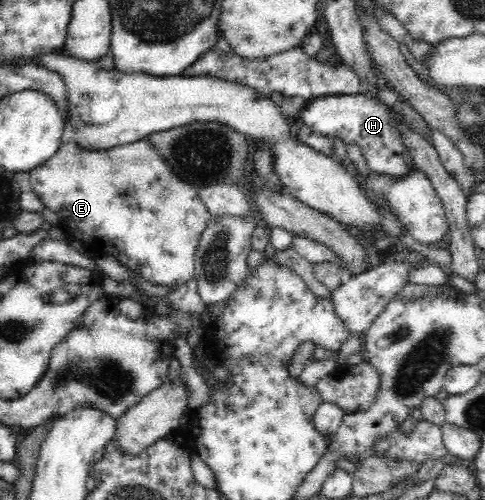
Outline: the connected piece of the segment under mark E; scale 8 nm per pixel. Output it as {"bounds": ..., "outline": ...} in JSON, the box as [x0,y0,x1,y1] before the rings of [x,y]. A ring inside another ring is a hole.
{"bounds":[30,140,210,291],"outline":[[[148,140],[135,141],[131,144],[124,144],[121,146],[116,146],[107,150],[102,150],[100,152],[88,152],[80,148],[74,141],[66,144],[62,144],[61,148],[42,165],[36,167],[30,172],[32,190],[34,193],[41,197],[42,203],[48,209],[52,209],[58,214],[60,225],[65,228],[65,234],[67,235],[69,241],[80,241],[82,247],[91,254],[93,258],[96,257],[112,257],[116,259],[117,263],[124,265],[128,270],[134,271],[135,275],[142,277],[143,280],[152,282],[156,286],[162,286],[170,288],[170,291],[176,290],[184,284],[195,280],[195,255],[196,250],[199,245],[199,241],[202,232],[205,227],[210,223],[210,216],[208,215],[208,210],[201,200],[201,197],[197,194],[196,188],[194,186],[180,180],[168,163],[164,161],[162,156],[158,155],[150,142]]]}

